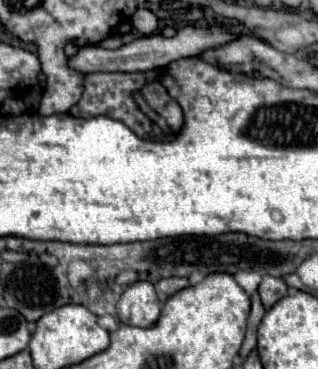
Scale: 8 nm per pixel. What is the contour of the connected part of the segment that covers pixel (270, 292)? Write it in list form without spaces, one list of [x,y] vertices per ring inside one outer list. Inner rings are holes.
[[[264,276],[262,284],[258,286],[260,290],[260,298],[262,298],[262,304],[266,308],[274,306],[280,298],[284,298],[288,294],[288,286],[282,278],[274,278],[274,276]]]

